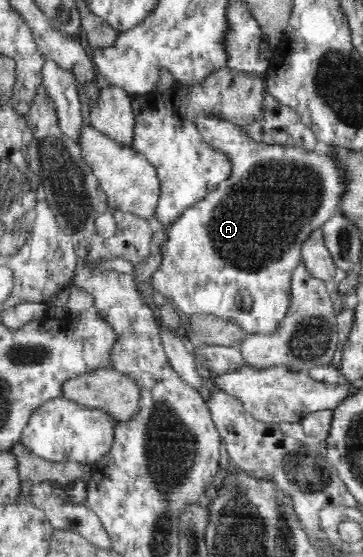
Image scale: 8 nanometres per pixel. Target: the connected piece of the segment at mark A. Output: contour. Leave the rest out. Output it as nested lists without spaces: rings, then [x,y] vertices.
[[[199,113],[195,116],[194,122],[199,135],[203,138],[206,145],[223,153],[231,160],[233,171],[231,171],[231,177],[227,181],[223,181],[222,184],[219,184],[217,188],[203,197],[201,201],[198,201],[197,204],[187,209],[185,213],[182,213],[182,216],[177,221],[173,221],[167,226],[167,230],[169,230],[169,243],[163,247],[163,257],[161,257],[163,263],[153,273],[151,285],[155,291],[172,299],[172,302],[186,314],[229,318],[239,324],[248,334],[261,333],[263,335],[273,335],[273,333],[279,331],[279,327],[281,327],[281,323],[291,307],[291,275],[293,275],[296,265],[301,261],[300,249],[303,242],[309,237],[311,231],[322,227],[333,214],[339,212],[338,201],[343,189],[342,177],[340,177],[342,173],[340,173],[340,169],[338,169],[334,159],[324,154],[322,147],[316,153],[307,153],[299,148],[284,149],[279,146],[255,143],[244,136],[240,126],[231,122],[231,120],[225,120],[221,115]]]

